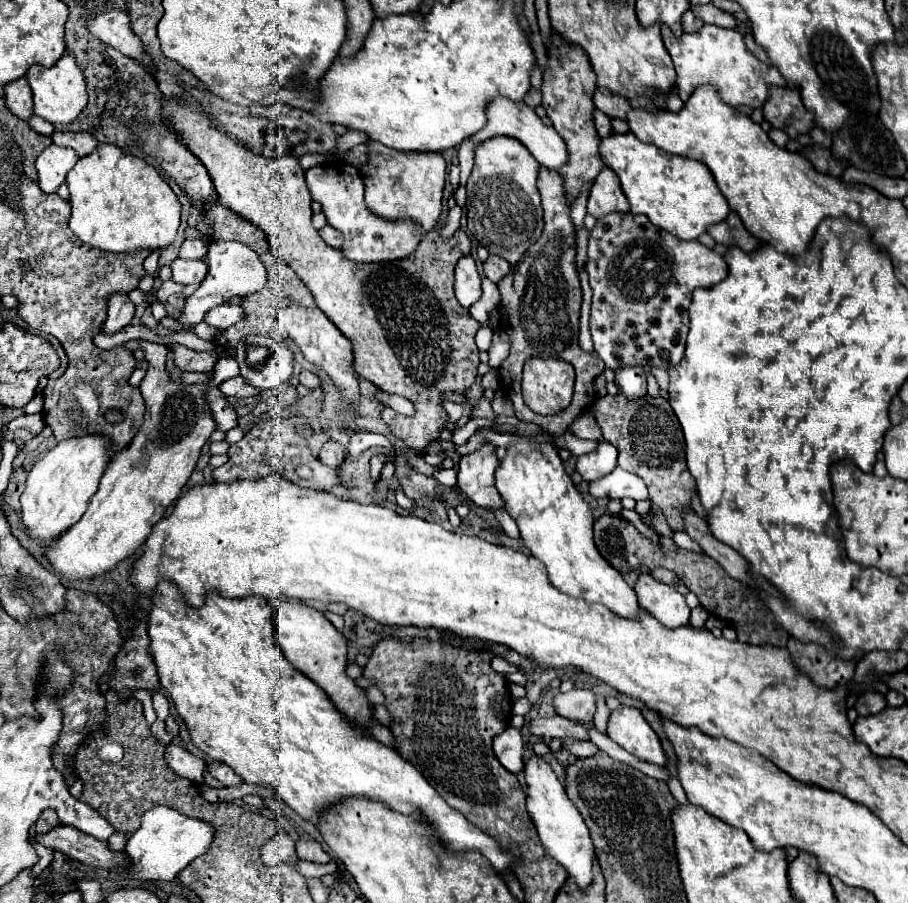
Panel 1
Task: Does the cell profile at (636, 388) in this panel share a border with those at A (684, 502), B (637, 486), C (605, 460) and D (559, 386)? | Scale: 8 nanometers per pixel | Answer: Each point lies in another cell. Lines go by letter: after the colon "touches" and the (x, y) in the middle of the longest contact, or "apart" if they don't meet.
A: touches (631, 399)
B: apart
C: apart
D: apart

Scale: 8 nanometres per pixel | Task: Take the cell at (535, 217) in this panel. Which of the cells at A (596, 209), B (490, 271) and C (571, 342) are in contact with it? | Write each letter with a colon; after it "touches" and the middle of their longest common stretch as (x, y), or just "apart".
A: apart
B: touches (503, 258)
C: touches (542, 216)

